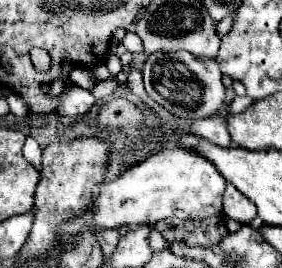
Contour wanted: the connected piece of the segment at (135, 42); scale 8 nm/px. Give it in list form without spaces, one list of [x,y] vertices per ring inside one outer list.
[[[126,33],[124,39],[122,39],[122,45],[130,51],[130,53],[138,53],[142,49],[142,41],[136,33]]]

